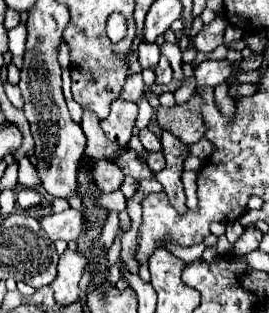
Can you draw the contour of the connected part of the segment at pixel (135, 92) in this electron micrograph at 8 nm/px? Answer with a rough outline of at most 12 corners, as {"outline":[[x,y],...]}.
{"outline":[[141,74],[127,76],[119,98],[139,102],[143,96],[175,92],[185,80],[145,86]]}

